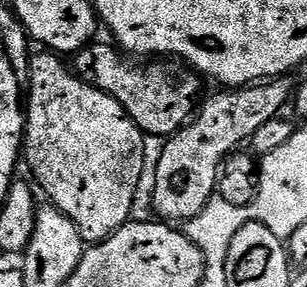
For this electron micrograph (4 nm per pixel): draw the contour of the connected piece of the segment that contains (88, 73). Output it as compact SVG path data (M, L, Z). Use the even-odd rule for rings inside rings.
M98 40L79 50L73 55L72 70L79 78L114 97L144 135L173 136L194 117L204 82L193 69L184 68L178 60L131 60L120 53L117 45L109 45Z

